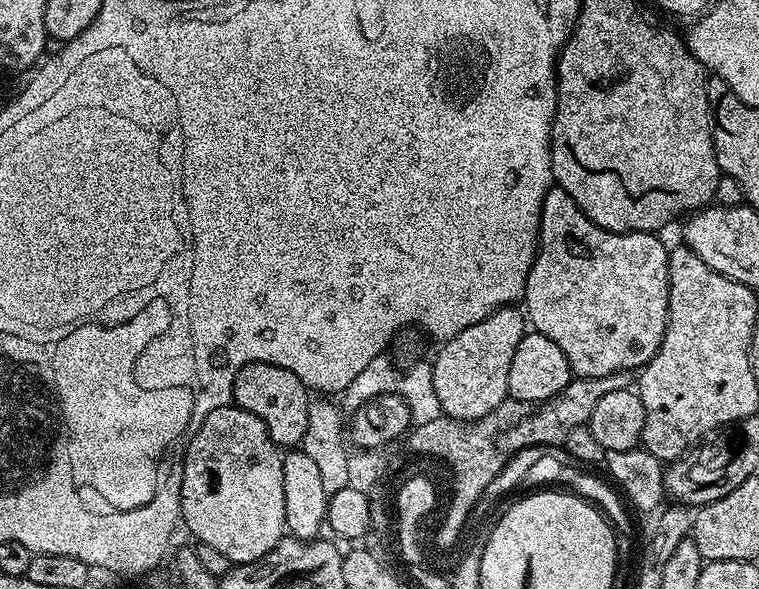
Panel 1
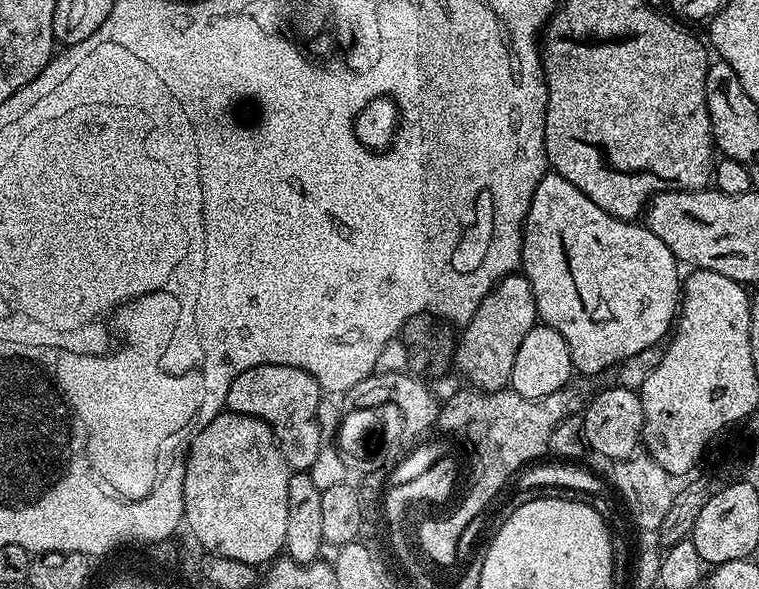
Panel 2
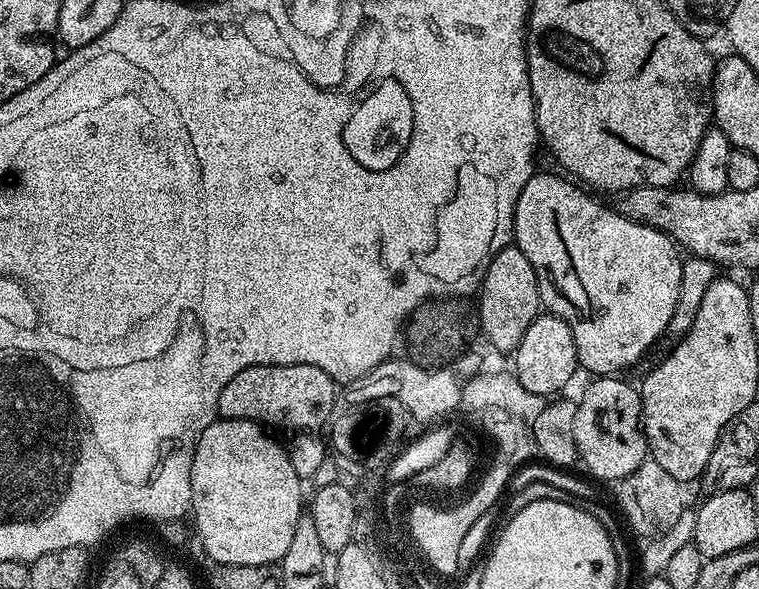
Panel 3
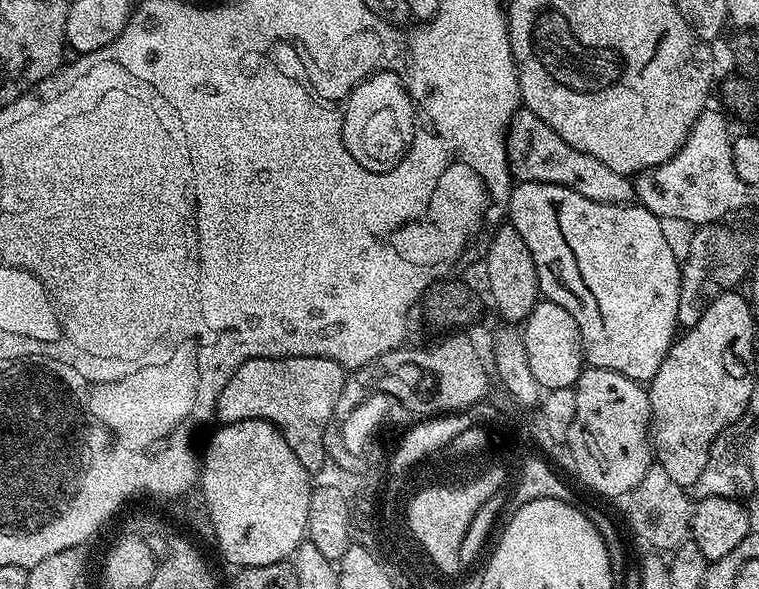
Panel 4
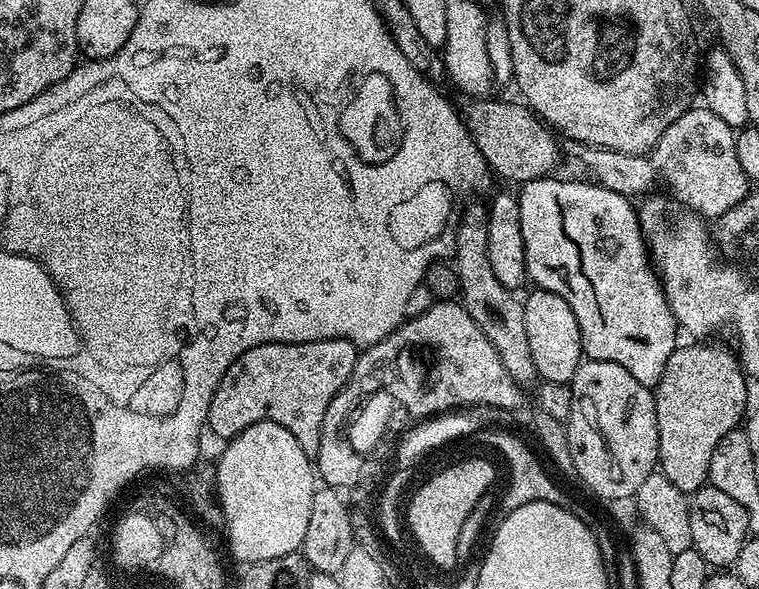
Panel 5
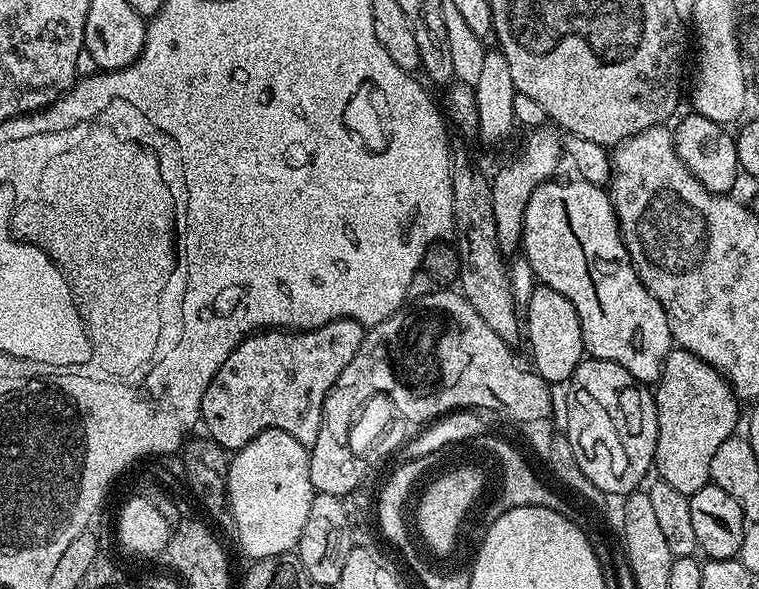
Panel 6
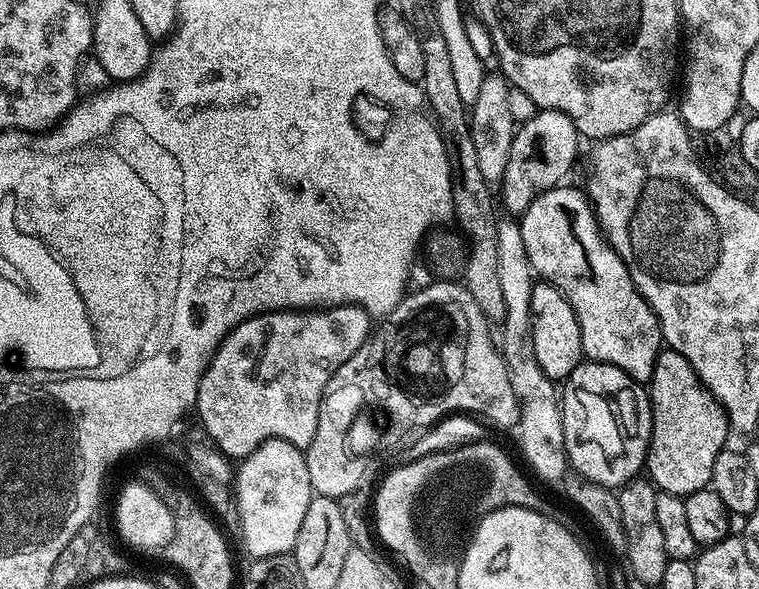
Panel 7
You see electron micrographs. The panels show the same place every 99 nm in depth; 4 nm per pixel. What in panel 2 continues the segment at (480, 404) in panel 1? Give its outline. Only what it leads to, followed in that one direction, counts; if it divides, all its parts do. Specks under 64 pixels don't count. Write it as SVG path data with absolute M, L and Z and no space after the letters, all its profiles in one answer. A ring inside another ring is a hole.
M522 274L502 276L482 298L478 310L463 325L455 341L454 368L469 380L473 389L482 392L498 392L509 387L514 370L514 357L518 355L518 346L522 338L538 323L534 294L530 282Z

